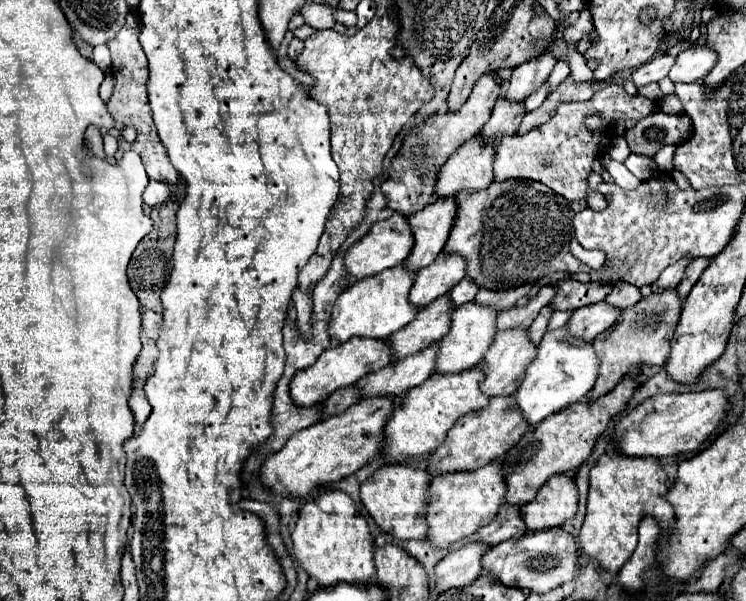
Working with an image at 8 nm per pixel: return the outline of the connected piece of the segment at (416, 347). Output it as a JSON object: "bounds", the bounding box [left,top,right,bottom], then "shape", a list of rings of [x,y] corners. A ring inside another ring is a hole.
{"bounds":[389,294,451,358],"shape":[[[447,294],[421,308],[413,322],[389,336],[395,358],[411,356],[443,338],[451,328],[451,312],[451,298]]]}

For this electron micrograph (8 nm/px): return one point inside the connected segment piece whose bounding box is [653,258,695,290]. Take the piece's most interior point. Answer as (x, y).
(670, 277)

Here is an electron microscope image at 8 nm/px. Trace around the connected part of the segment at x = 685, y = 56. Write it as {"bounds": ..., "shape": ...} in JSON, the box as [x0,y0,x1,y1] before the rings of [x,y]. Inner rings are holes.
{"bounds":[669,46,717,82],"shape":[[[691,46],[677,56],[669,78],[677,82],[697,82],[711,72],[717,62],[717,54],[709,46]]]}

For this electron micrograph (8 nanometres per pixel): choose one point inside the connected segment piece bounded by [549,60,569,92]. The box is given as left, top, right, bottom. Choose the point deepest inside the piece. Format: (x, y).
(561, 71)

